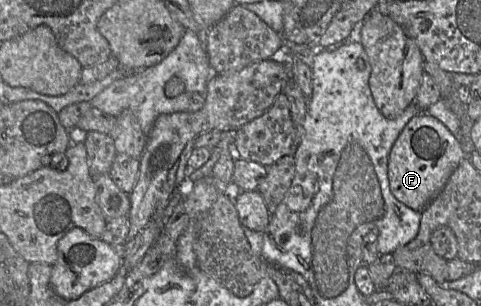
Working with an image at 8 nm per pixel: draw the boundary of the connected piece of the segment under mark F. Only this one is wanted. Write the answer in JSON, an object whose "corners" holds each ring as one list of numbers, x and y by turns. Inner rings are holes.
{"corners":[[419,113,404,126,390,151,388,179,391,192,409,208,423,211,465,157,460,141,441,121,428,113]]}

